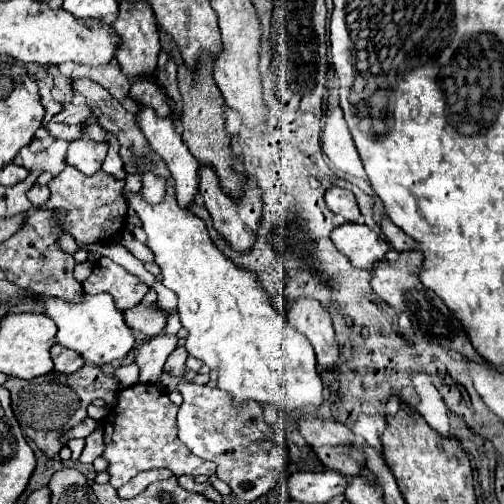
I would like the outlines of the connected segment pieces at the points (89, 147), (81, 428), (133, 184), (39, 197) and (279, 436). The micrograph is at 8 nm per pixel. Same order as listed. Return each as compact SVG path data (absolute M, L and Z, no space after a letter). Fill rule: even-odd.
M76 139L68 147L66 165L76 167L84 175L94 175L104 163L106 149L108 147L104 143L96 143L92 139Z
M86 417L82 423L78 423L76 427L72 427L72 431L64 433L64 435L60 437L60 443L62 443L62 447L66 447L66 443L68 443L70 439L88 437L88 435L90 435L94 429L96 429L96 421L94 421L94 419L90 419L90 417Z
M132 173L132 175L128 175L125 178L125 185L124 185L124 195L126 193L136 193L136 191L140 191L140 187L142 187L142 177L138 175L138 173Z
M34 185L34 187L28 191L28 199L32 201L34 207L44 205L44 203L48 201L48 197L50 197L50 189L48 189L48 185Z
M182 383L178 391L184 403L178 411L178 437L198 457L214 461L218 479L230 485L232 495L244 501L256 501L268 493L276 481L285 477L288 465L288 447L284 433L276 433L262 415L260 403L232 407L232 397L218 387ZM248 407L248 413L244 411ZM248 415L246 421L240 421Z

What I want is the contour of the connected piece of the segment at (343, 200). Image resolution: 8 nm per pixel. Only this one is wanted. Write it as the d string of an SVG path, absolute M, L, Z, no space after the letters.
M332 185L326 191L324 199L326 199L326 205L332 213L340 213L346 221L358 221L360 211L358 211L358 205L356 205L356 197L350 189Z

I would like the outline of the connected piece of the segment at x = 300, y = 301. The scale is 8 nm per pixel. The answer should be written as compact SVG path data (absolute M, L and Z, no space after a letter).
M312 297L294 299L288 319L312 343L320 367L328 367L336 363L338 343L334 339L332 319L316 299Z

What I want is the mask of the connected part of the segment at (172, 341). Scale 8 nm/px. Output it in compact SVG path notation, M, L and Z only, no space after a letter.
M157 335L142 345L134 355L134 363L140 367L140 381L142 383L156 383L162 375L162 363L166 355L172 353L178 345L176 335Z

